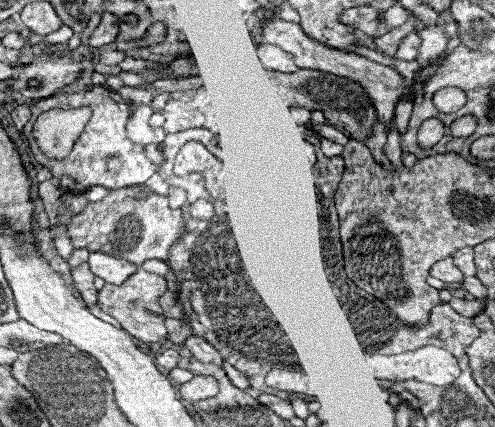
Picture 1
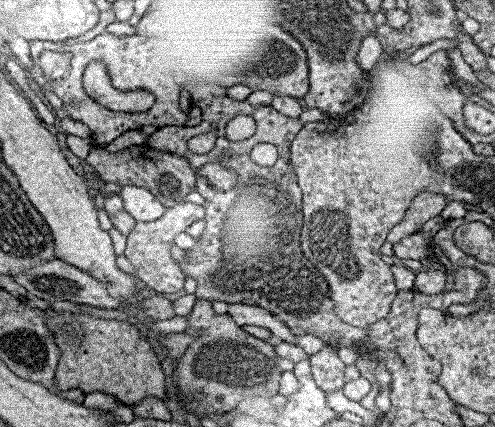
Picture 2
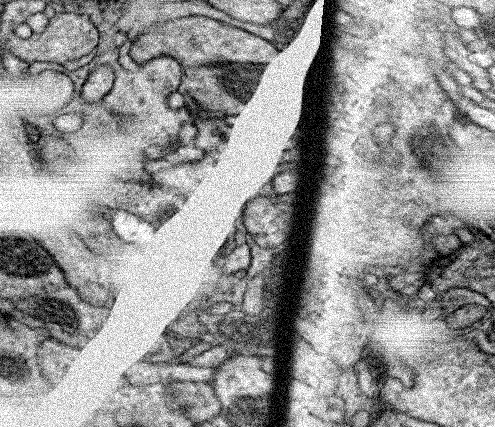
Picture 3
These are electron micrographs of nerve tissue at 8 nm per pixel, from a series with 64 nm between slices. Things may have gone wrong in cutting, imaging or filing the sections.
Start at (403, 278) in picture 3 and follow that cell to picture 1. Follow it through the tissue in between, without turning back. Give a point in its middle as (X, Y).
(445, 270)

